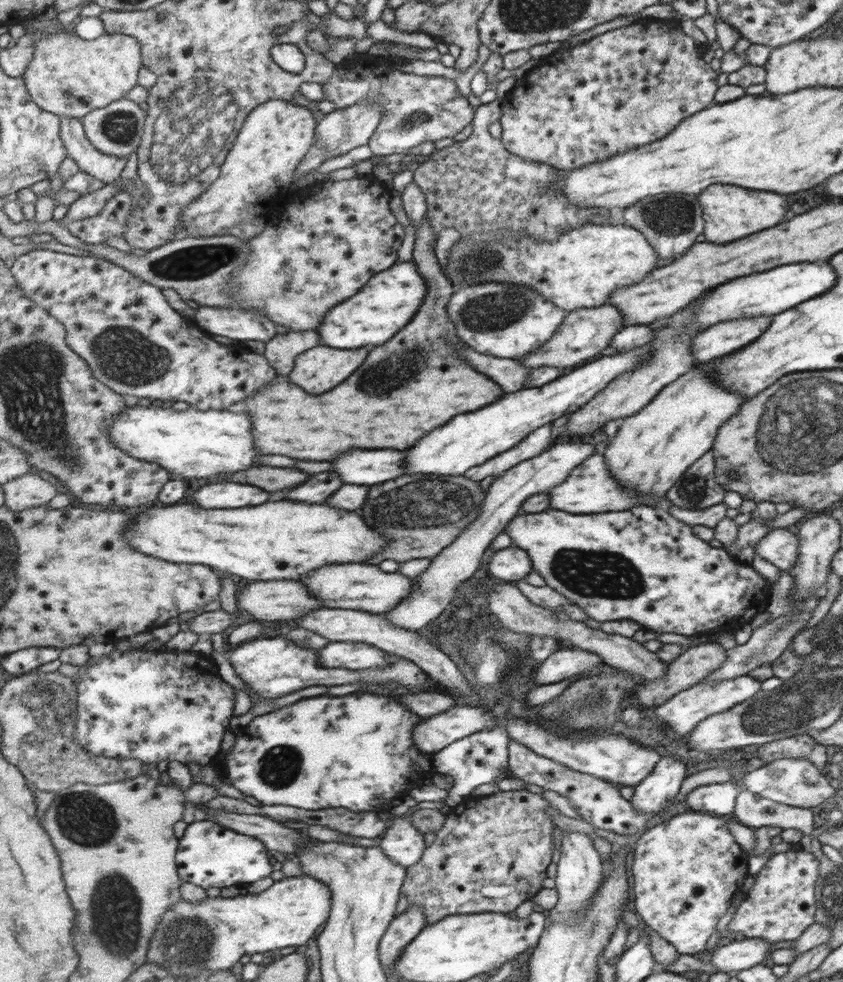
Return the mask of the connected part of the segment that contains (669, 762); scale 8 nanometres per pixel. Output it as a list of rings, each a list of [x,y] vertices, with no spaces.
[[[662,756],[642,783],[634,787],[631,806],[642,813],[657,814],[664,810],[678,794],[685,768],[679,757]]]

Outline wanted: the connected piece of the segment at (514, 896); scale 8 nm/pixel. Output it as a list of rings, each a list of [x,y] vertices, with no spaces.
[[[526,790],[497,792],[480,798],[467,798],[450,807],[435,839],[419,863],[406,868],[401,892],[408,906],[418,906],[425,913],[426,926],[455,914],[498,912],[511,914],[527,898],[537,894],[545,878],[545,868],[551,862],[551,821],[545,818],[547,802],[540,794]]]

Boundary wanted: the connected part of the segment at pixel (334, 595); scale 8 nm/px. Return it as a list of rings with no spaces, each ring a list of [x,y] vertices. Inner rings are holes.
[[[333,564],[327,568],[319,568],[311,572],[311,578],[305,576],[301,580],[319,600],[327,602],[327,608],[363,611],[374,615],[389,612],[414,590],[414,578],[410,579],[397,571],[383,572],[378,566],[367,564]]]

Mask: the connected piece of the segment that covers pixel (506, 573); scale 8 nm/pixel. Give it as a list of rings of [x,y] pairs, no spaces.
[[[509,546],[494,551],[490,556],[487,570],[491,576],[503,581],[519,580],[532,570],[529,554],[517,546]]]

